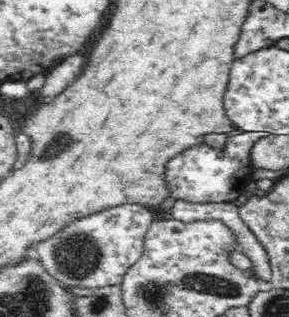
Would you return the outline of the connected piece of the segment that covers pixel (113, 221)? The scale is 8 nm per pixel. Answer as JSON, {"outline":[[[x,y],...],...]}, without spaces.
{"outline":[[[123,203],[109,207],[99,214],[72,222],[71,226],[55,234],[55,238],[37,244],[37,252],[45,270],[65,287],[98,289],[121,286],[124,274],[143,256],[144,239],[149,226],[155,221],[155,212],[139,203]]]}

